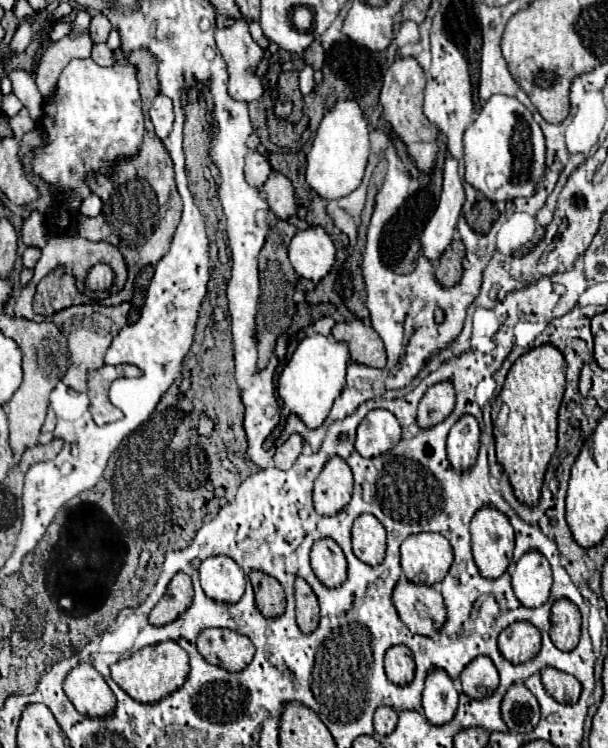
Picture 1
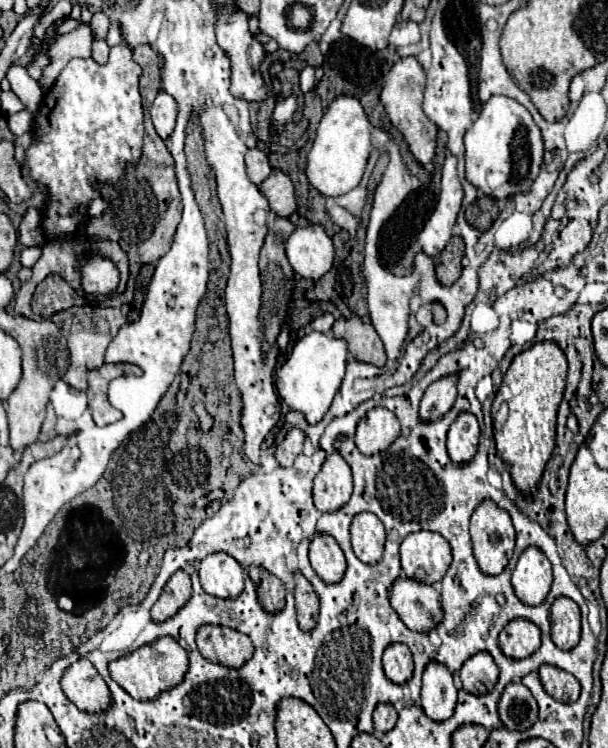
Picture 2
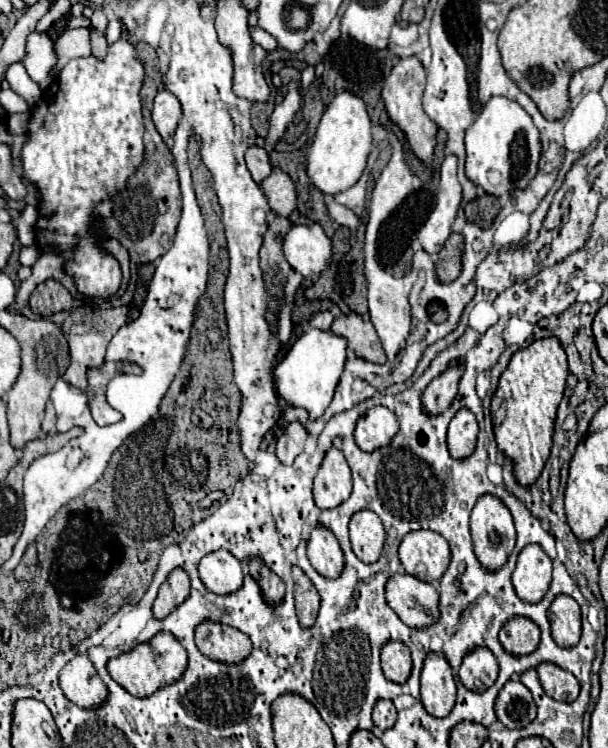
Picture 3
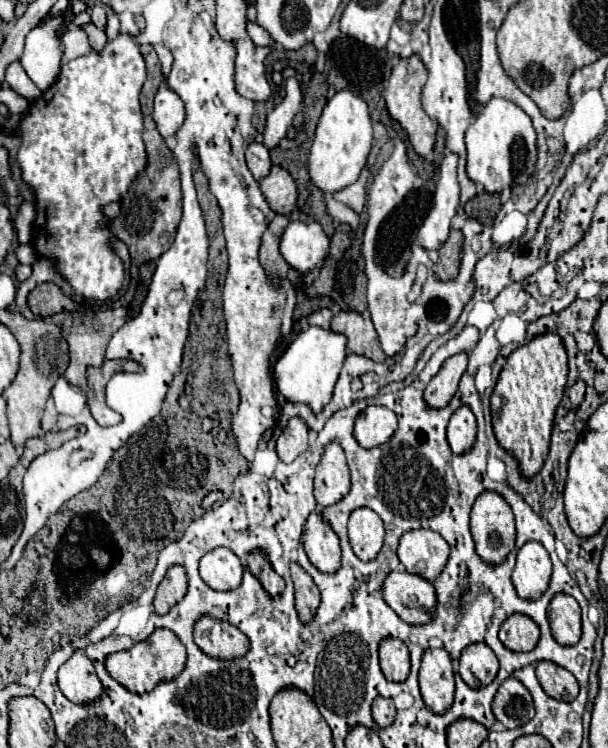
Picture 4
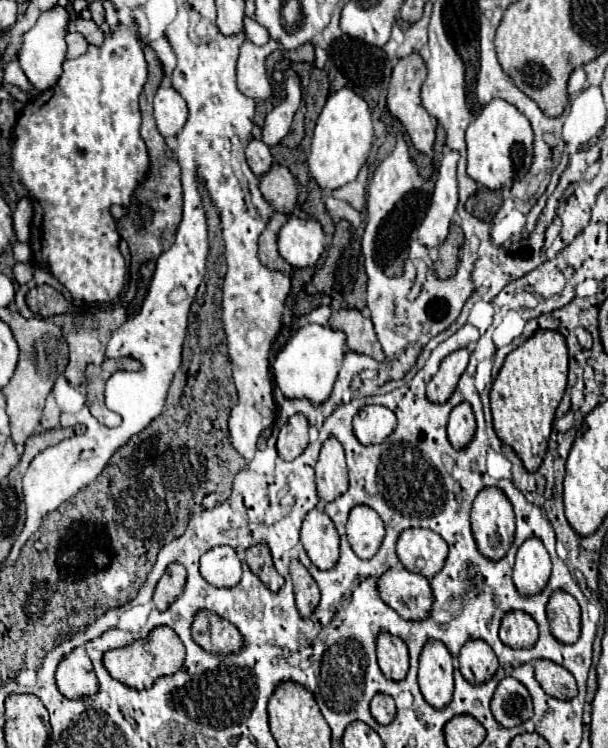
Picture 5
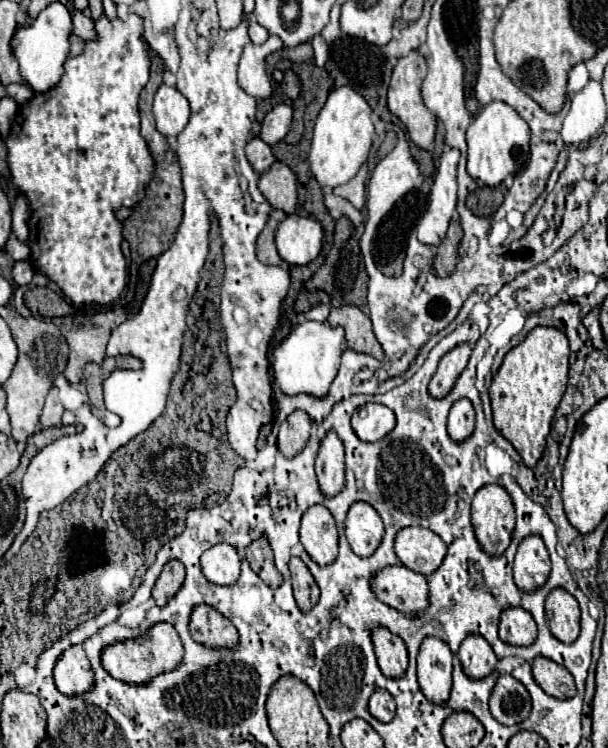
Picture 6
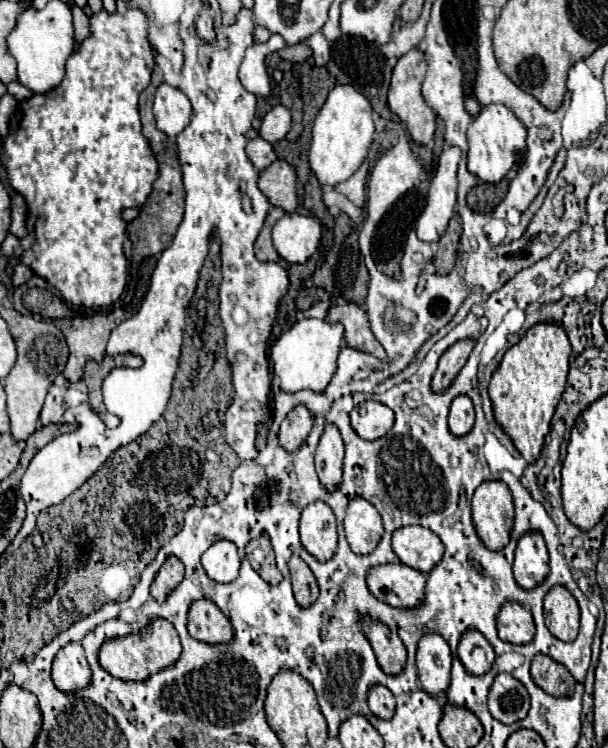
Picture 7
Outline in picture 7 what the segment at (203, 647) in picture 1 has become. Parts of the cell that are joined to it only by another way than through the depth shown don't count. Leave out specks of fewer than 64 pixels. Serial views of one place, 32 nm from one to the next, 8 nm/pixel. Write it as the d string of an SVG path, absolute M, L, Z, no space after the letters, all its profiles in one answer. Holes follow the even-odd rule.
M198 600L190 606L188 632L204 644L228 644L234 636L230 620L210 600Z

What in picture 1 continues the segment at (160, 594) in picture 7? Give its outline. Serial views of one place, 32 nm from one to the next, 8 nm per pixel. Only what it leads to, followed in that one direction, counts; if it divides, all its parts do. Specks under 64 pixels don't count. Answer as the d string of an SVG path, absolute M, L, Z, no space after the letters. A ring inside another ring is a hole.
M178 572L170 582L164 598L150 612L152 626L164 626L176 620L176 616L184 614L184 608L192 604L192 580L188 574Z

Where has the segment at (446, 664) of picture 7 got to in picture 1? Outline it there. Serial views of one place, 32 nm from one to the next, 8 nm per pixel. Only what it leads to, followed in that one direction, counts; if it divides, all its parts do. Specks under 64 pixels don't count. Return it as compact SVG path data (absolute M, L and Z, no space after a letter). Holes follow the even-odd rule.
M434 670L426 678L426 688L422 692L422 710L430 724L448 724L456 716L458 690L446 672Z

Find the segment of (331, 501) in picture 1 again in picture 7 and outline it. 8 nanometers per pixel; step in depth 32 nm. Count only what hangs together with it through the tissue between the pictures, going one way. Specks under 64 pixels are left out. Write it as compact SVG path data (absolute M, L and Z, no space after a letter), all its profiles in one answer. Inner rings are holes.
M326 426L320 444L316 448L316 472L322 486L334 492L342 480L344 462L344 442L336 426Z

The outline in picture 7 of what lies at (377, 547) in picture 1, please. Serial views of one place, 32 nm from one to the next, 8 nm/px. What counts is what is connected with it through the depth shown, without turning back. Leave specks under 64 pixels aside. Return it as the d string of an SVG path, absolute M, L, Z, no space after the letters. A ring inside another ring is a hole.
M356 498L348 504L344 528L352 552L362 556L372 552L372 548L376 548L376 544L384 534L384 526L378 510L364 498Z

